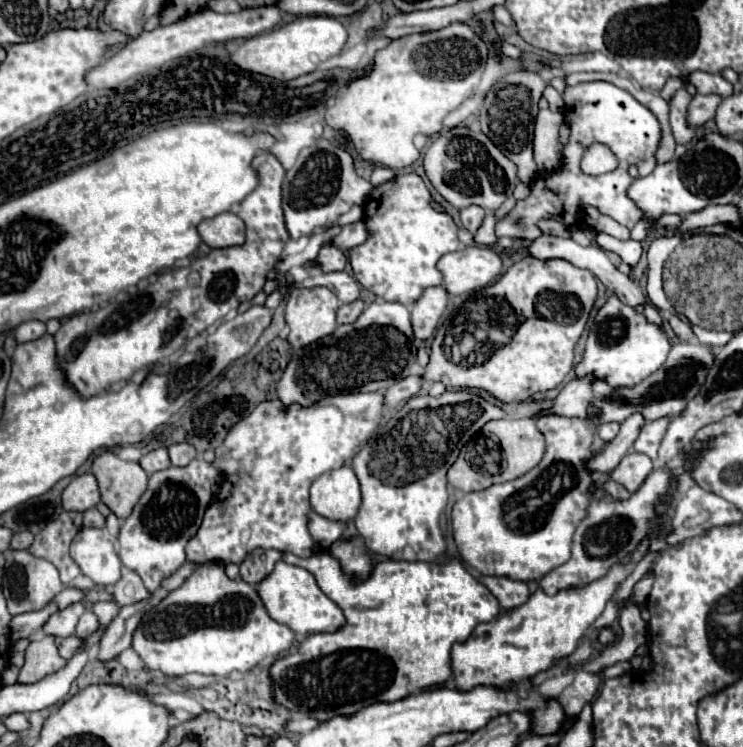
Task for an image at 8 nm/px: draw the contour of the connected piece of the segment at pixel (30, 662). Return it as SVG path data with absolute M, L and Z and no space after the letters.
M43 636L41 640L31 640L25 654L25 664L19 674L21 684L33 684L45 678L47 674L55 674L67 664L65 658L57 652L55 636Z

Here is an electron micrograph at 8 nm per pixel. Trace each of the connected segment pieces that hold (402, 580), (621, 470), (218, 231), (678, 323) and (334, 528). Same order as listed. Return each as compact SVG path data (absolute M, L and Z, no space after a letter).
M287 552L283 553L282 560L307 568L317 578L319 588L347 618L347 624L341 630L333 634L311 634L295 654L277 660L271 666L277 702L293 714L311 714L319 720L329 720L341 714L355 714L373 702L395 702L419 690L439 686L453 674L451 646L455 642L465 642L477 624L489 622L501 612L499 600L459 558L449 558L447 562L377 562L371 578L361 584L353 584L353 580L341 572L339 562L327 552L319 552L311 558L299 558Z
M633 452L623 456L619 466L611 472L611 478L623 484L629 492L635 492L651 472L653 472L653 460L647 458L645 454Z
M223 212L215 218L207 218L197 226L201 238L211 248L239 246L245 242L245 222L235 212Z
M671 316L671 318L669 318L669 324L671 324L671 330L675 332L677 340L681 340L681 342L689 342L689 340L693 338L691 326L689 326L687 322L683 322L681 318L677 318L677 316Z
M315 512L309 514L309 532L321 548L329 548L335 540L339 540L341 534L345 532L345 528L347 528L347 522L335 522L335 520L323 518Z

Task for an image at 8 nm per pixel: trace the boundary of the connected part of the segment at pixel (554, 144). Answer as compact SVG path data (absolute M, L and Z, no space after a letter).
M539 110L539 116L535 120L533 150L535 162L541 172L555 172L561 166L561 150L559 150L561 124L563 124L561 112Z

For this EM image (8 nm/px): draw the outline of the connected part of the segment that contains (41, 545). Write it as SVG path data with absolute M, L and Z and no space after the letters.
M63 512L35 536L35 542L29 548L33 556L49 560L59 570L63 584L71 584L73 578L81 574L79 566L69 556L69 544L81 530L81 522L81 512Z

